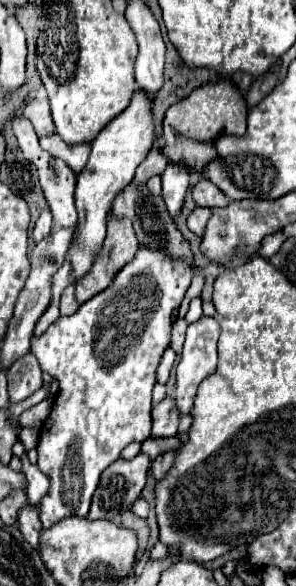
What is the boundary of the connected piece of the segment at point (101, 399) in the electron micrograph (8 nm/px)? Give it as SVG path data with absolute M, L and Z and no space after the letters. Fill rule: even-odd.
M139 248L131 266L115 276L113 284L81 304L73 316L57 318L39 338L31 340L31 352L37 356L41 368L59 380L59 394L53 410L39 432L39 462L37 466L49 476L49 494L41 500L39 518L43 528L51 528L63 518L85 518L91 496L99 486L101 472L115 460L127 444L147 440L151 434L151 390L157 382L155 370L169 346L171 316L179 308L183 294L191 284L191 268L181 260L171 260L159 250Z

